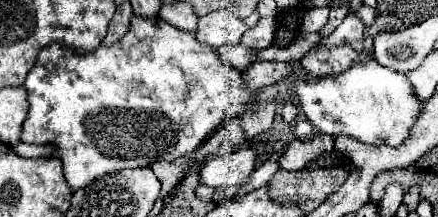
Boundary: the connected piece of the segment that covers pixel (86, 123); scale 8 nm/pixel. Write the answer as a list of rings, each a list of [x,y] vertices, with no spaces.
[[[132,17],[132,27],[130,31],[112,47],[104,47],[100,45],[96,51],[88,53],[88,55],[74,55],[72,51],[62,49],[60,45],[48,45],[46,49],[42,49],[36,65],[30,69],[24,87],[28,91],[28,101],[30,101],[30,109],[28,109],[28,119],[24,121],[22,127],[22,141],[24,143],[54,143],[58,147],[56,157],[62,159],[64,163],[64,177],[68,181],[68,185],[78,191],[80,187],[90,185],[94,179],[102,177],[104,173],[110,171],[120,171],[120,169],[128,169],[128,167],[148,167],[154,161],[174,161],[178,157],[190,155],[192,151],[196,151],[200,147],[200,143],[214,131],[214,127],[218,123],[222,123],[228,117],[236,117],[240,113],[244,113],[244,107],[250,105],[252,101],[256,101],[258,91],[252,91],[248,87],[242,85],[240,79],[240,71],[230,67],[228,63],[224,63],[212,47],[202,45],[196,41],[196,35],[190,31],[178,31],[176,27],[168,25],[166,21],[162,21],[160,17],[152,17],[152,19],[140,19],[140,17]]]

